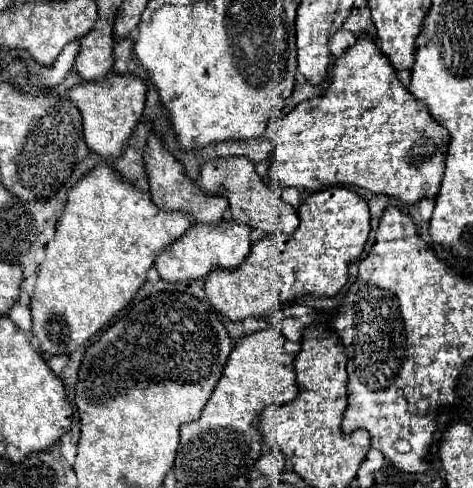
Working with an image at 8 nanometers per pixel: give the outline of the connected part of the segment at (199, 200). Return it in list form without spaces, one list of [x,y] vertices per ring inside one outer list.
[[[152,133],[148,137],[146,149],[144,149],[144,163],[146,163],[146,173],[150,179],[150,193],[152,193],[152,201],[164,209],[164,211],[184,211],[190,217],[194,217],[194,221],[198,223],[216,223],[222,221],[226,209],[228,209],[228,199],[224,195],[212,195],[212,193],[204,193],[200,187],[196,187],[196,183],[186,175],[182,163],[164,147],[162,139]]]

